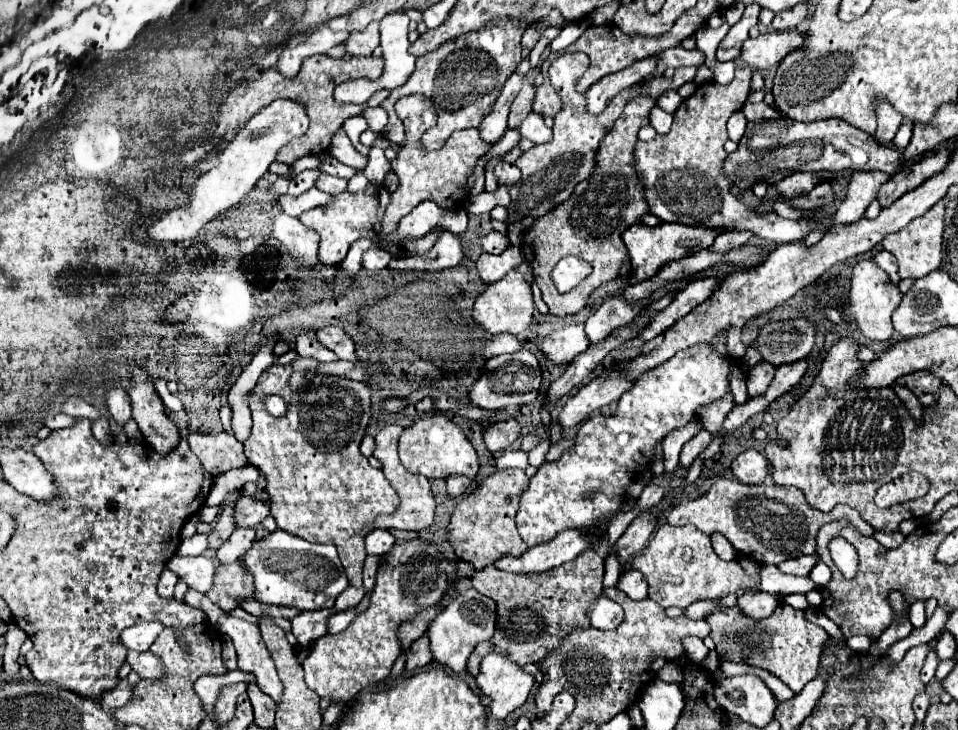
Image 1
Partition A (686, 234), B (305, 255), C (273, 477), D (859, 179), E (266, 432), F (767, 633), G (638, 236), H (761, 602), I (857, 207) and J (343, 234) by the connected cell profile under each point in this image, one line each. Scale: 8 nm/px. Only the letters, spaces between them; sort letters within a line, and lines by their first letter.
A G
B
C E
D I
F
H
J

